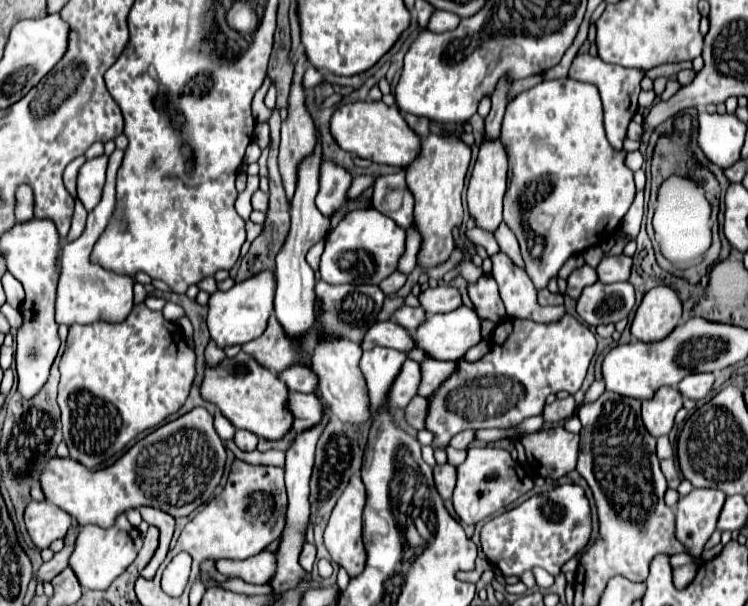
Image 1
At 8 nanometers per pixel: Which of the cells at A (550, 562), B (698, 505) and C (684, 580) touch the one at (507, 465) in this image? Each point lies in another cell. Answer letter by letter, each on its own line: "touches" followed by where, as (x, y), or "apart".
A: touches (493, 515)
B: apart
C: apart

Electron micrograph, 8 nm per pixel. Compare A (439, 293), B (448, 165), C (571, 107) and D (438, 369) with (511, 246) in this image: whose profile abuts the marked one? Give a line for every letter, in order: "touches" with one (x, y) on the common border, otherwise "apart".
A: apart
B: apart
C: touches (517, 241)
D: apart

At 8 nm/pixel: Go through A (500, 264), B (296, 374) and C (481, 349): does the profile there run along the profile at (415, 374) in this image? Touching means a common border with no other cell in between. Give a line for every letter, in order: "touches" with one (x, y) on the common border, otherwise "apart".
A: apart
B: apart
C: apart

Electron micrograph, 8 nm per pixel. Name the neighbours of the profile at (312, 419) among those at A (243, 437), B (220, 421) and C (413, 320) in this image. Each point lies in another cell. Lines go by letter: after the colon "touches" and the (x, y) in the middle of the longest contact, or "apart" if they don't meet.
A: apart
B: apart
C: apart

